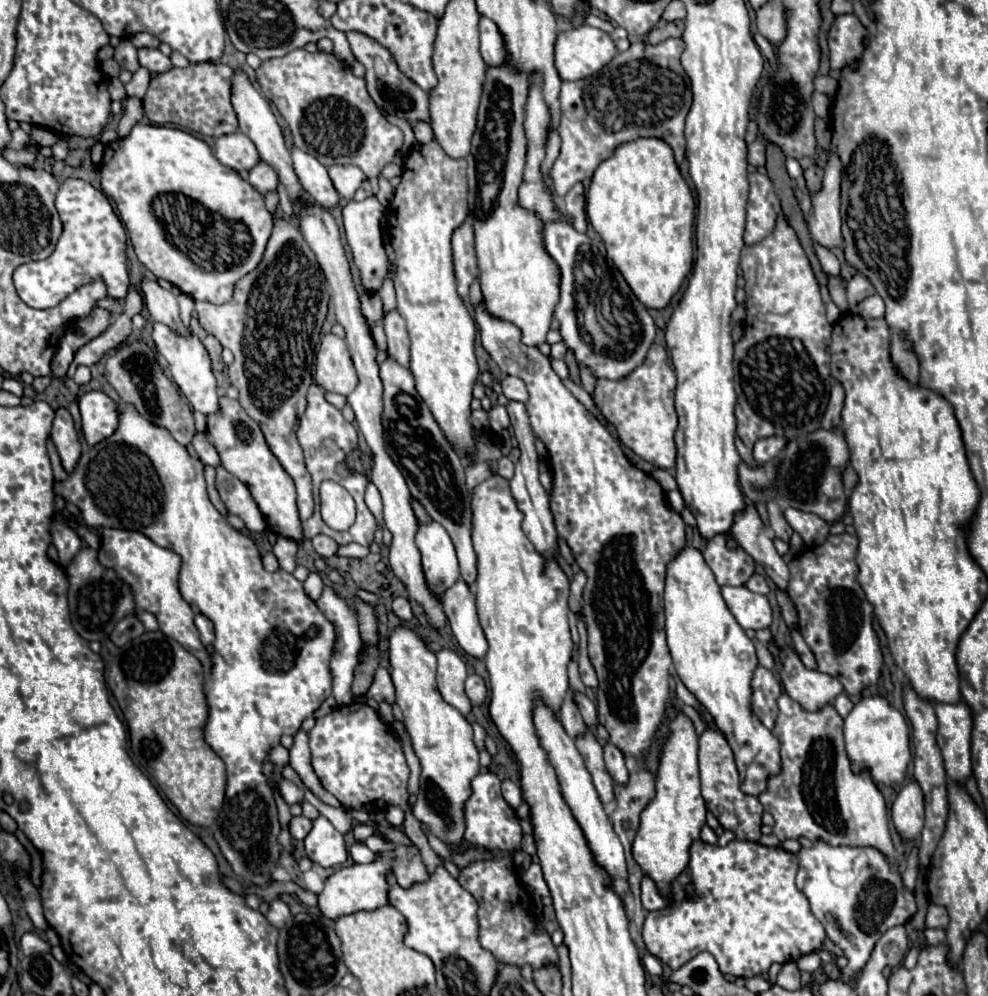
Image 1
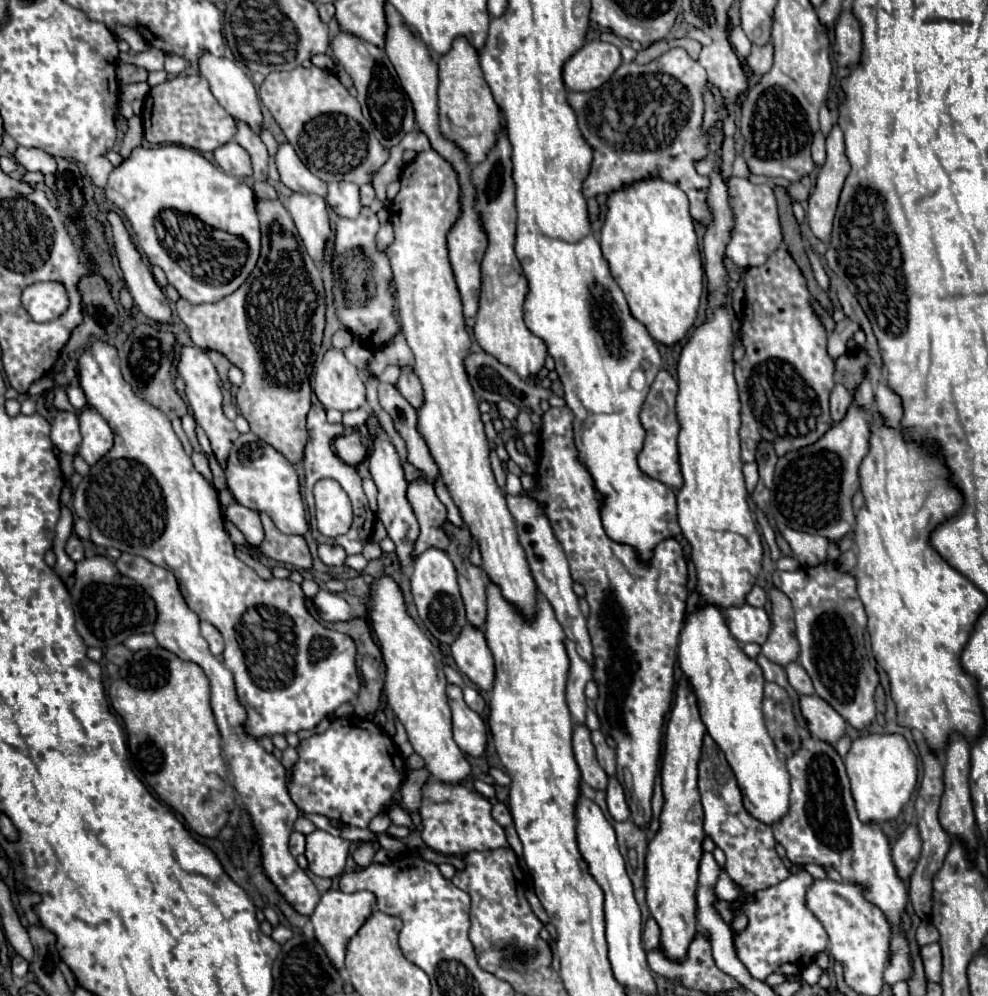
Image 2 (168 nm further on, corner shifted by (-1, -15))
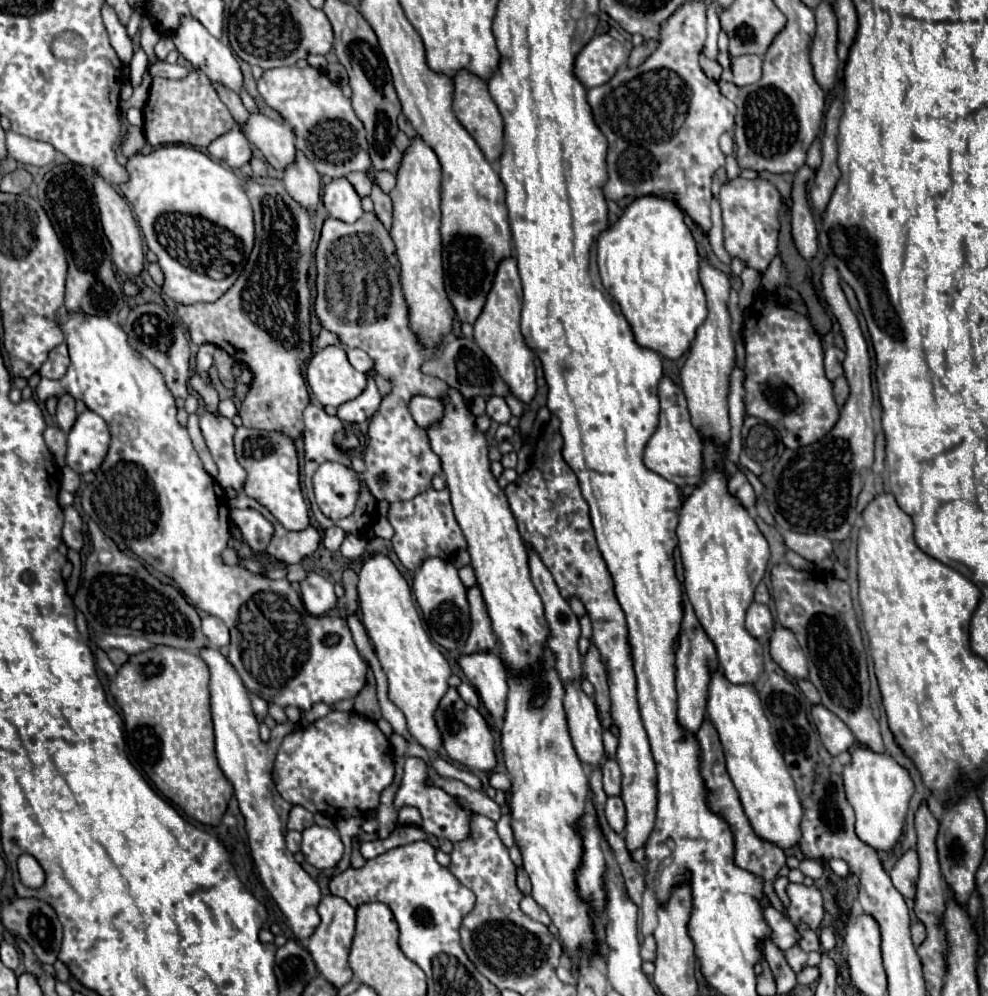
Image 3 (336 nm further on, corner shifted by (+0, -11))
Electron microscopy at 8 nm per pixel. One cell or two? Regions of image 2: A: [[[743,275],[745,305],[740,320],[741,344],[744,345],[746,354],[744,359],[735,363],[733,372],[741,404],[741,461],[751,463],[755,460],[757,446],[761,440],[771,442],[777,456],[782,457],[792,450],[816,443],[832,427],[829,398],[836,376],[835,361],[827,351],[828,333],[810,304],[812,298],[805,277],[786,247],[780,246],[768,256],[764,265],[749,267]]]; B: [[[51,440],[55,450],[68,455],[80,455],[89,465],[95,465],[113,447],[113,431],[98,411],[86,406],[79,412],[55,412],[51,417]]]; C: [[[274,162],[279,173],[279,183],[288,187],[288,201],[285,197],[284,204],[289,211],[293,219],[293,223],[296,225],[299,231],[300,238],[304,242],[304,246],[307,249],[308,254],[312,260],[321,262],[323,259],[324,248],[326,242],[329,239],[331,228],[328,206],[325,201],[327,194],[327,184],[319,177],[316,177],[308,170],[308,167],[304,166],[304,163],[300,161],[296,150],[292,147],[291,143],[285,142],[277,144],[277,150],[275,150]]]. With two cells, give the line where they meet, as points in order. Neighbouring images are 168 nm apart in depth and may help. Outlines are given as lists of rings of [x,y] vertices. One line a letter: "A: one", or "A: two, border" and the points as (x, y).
A: one
B: two, border (78, 412), (80, 442), (75, 454)
C: two, border (290, 192), (314, 193), (324, 197)

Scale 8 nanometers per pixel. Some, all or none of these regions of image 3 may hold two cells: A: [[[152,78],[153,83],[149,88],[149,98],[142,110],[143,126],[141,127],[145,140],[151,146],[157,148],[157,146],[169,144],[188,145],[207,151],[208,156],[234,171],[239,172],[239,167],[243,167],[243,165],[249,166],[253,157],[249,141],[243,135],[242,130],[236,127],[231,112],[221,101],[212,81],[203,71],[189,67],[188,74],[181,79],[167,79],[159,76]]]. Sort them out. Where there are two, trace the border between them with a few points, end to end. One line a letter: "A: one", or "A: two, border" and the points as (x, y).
A: two, border (235, 127), (233, 126), (215, 138), (208, 145), (207, 150)

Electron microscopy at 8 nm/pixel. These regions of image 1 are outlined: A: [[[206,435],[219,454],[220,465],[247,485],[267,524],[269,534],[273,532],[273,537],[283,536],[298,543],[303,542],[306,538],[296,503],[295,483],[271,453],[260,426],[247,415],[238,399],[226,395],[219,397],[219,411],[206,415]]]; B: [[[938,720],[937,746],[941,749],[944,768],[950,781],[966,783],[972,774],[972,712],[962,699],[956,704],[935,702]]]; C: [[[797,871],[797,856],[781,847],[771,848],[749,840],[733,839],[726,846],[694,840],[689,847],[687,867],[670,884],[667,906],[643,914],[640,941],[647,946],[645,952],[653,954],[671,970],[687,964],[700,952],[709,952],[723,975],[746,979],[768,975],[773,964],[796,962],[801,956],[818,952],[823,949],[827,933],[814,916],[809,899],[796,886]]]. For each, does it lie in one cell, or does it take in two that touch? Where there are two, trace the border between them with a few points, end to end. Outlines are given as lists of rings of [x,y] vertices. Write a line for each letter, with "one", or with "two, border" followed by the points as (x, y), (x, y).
A: one
B: one
C: one

